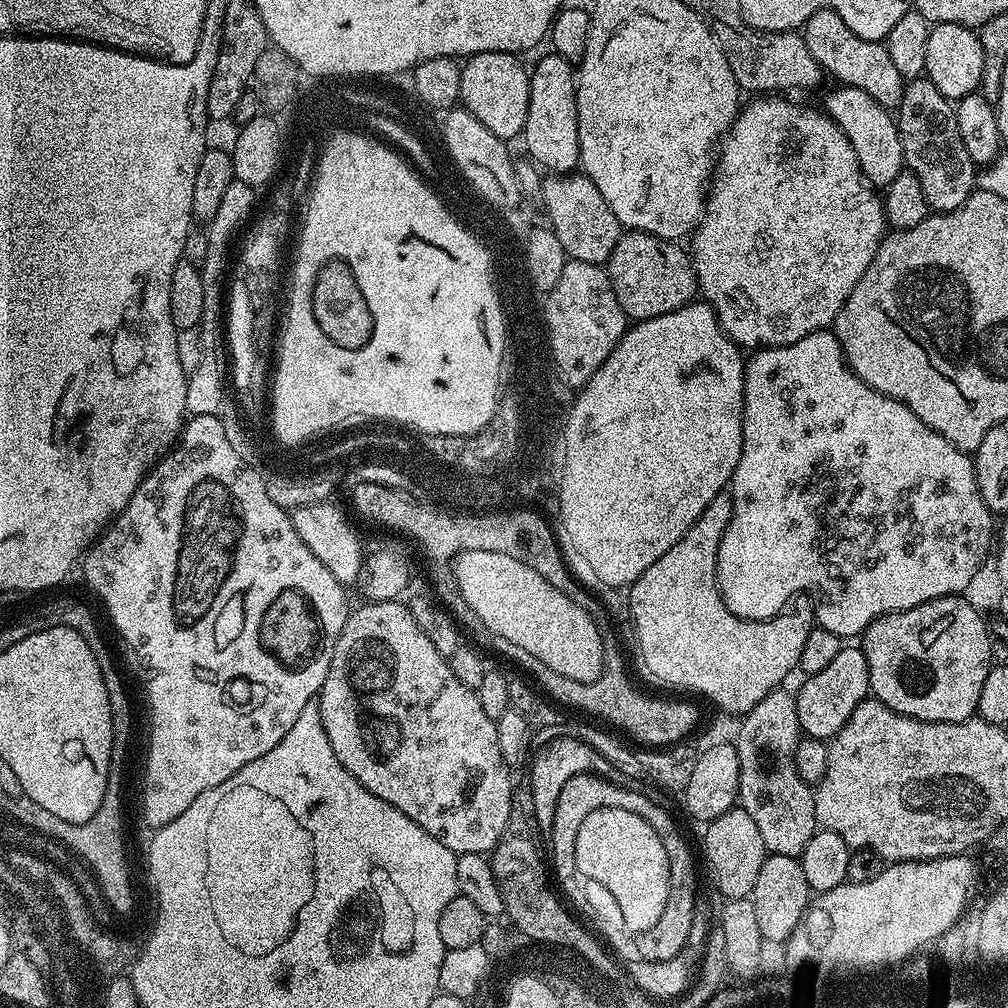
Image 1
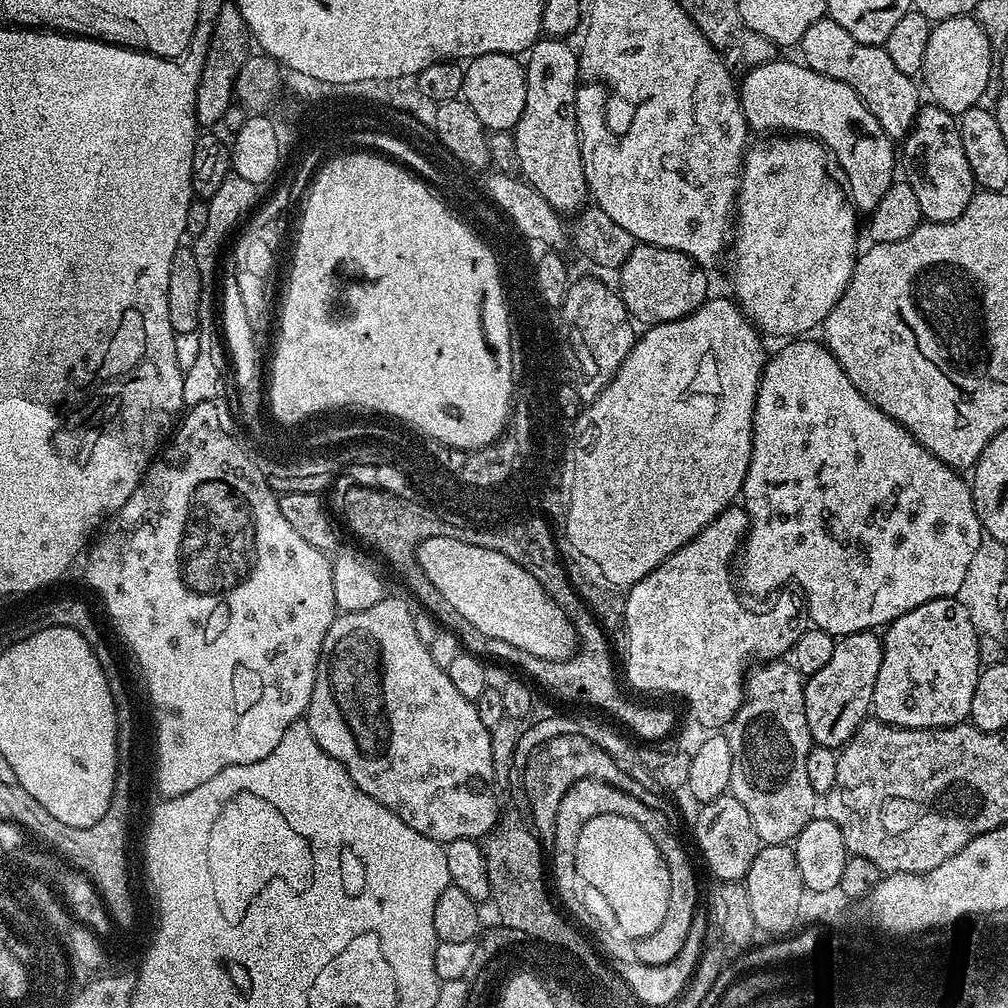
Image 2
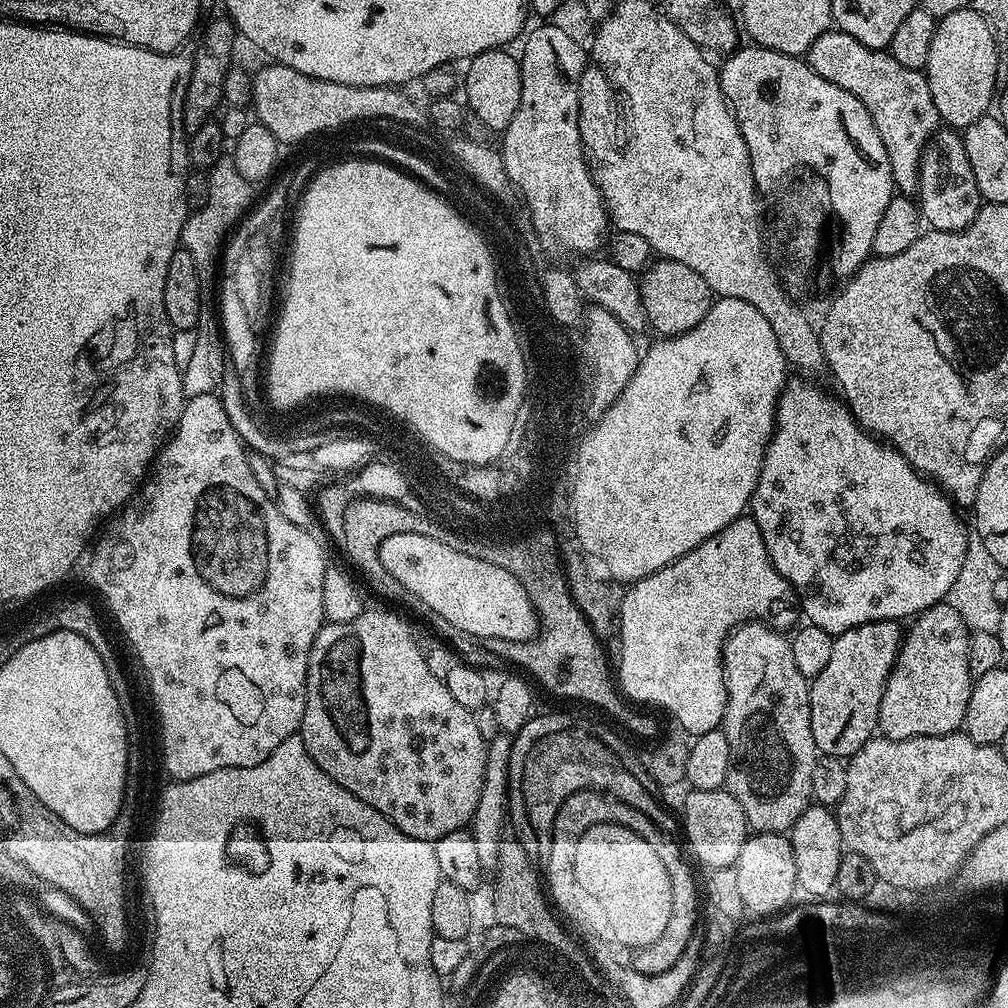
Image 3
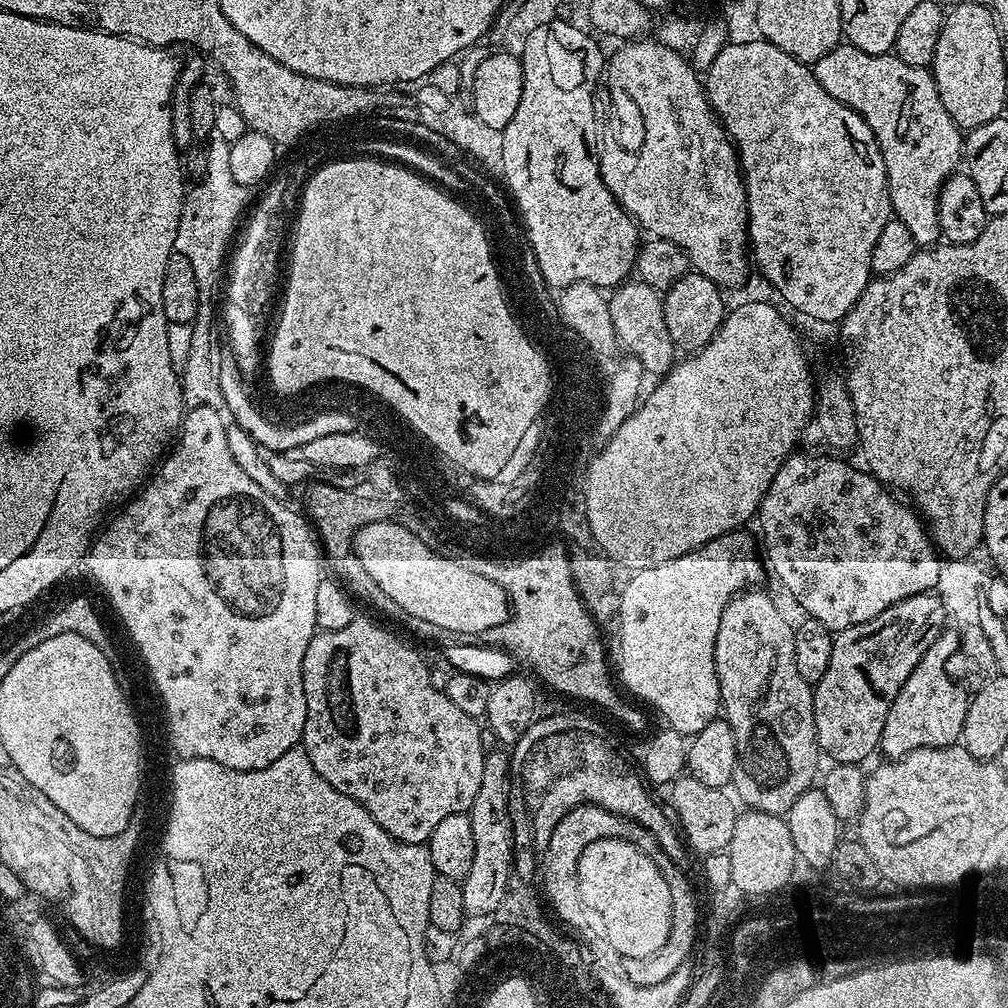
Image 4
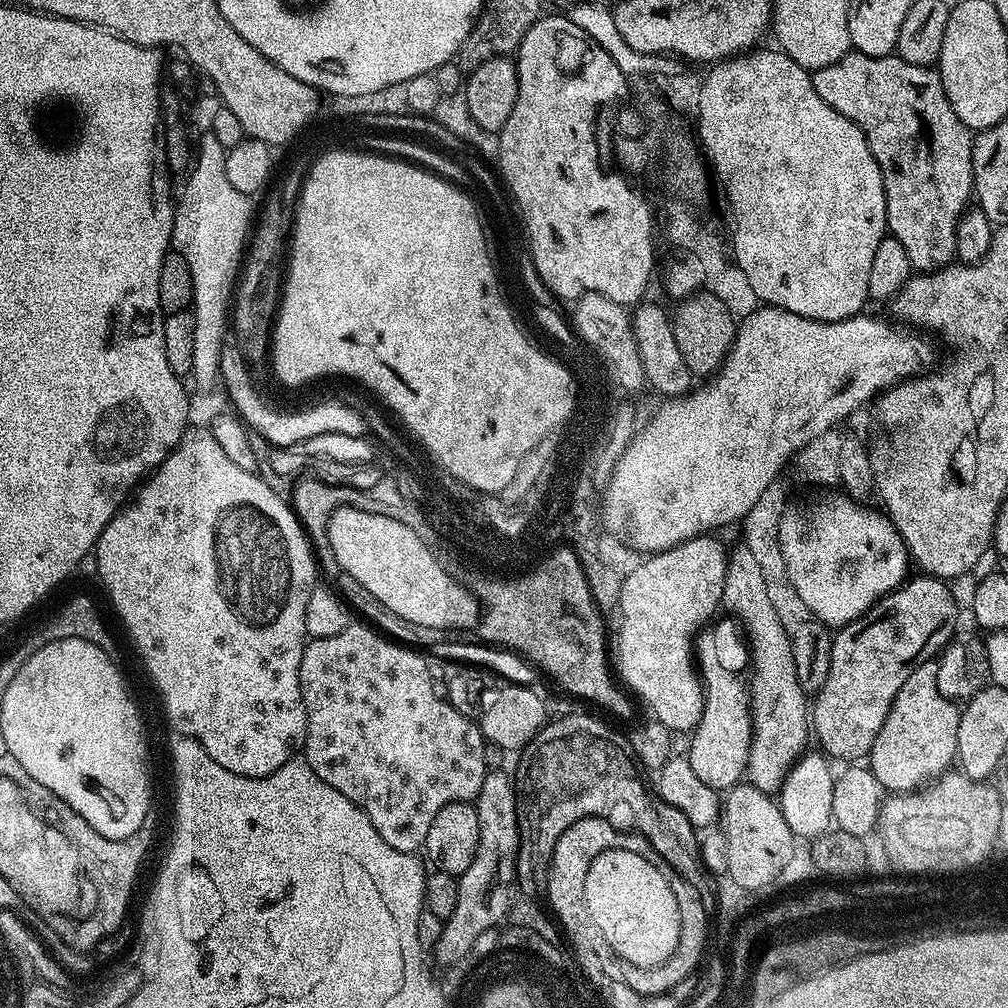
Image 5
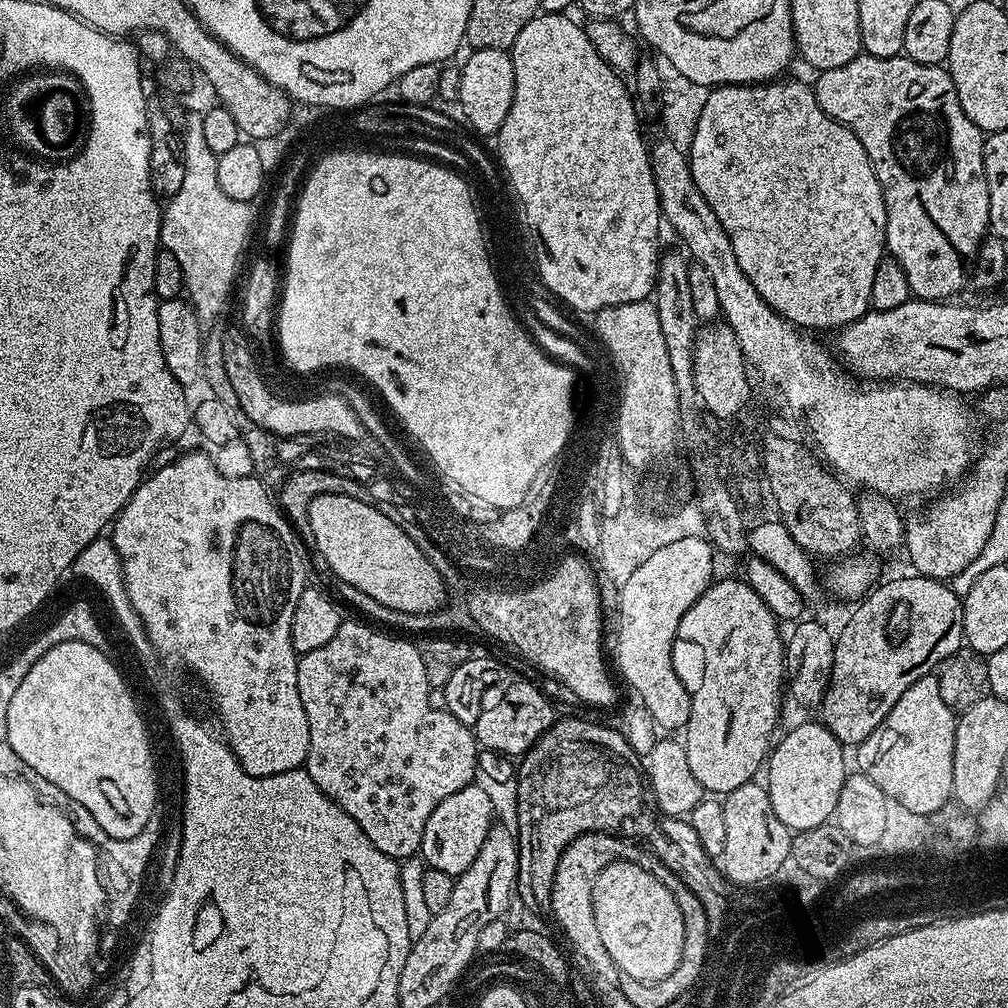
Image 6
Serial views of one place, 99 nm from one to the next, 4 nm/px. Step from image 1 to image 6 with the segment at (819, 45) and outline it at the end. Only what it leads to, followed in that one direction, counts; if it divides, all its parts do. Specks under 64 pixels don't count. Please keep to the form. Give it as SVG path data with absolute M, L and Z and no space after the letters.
M861 54L855 56L846 66L834 66L834 70L826 70L815 77L814 91L818 98L818 106L830 114L830 118L837 120L842 126L846 126L856 135L858 142L866 150L866 154L872 163L874 174L880 183L880 189L884 195L884 205L886 206L886 234L884 242L886 252L891 259L902 266L906 274L906 282L910 282L912 296L917 300L934 300L937 302L947 301L949 298L956 298L956 295L963 290L964 284L970 280L970 258L975 257L980 251L980 243L985 236L989 235L990 229L988 219L990 218L990 190L986 186L986 166L984 165L984 142L986 134L970 118L966 118L966 110L956 97L954 82L950 78L947 67L938 64L919 64L906 55L891 56L890 58L878 58Z

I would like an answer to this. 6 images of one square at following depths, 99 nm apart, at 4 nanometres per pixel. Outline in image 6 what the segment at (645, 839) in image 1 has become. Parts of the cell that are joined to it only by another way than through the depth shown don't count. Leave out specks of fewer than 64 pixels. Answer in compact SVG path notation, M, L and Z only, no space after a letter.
M619 860L606 866L594 882L593 912L610 958L621 972L640 980L661 980L678 966L684 927L674 894L642 866Z

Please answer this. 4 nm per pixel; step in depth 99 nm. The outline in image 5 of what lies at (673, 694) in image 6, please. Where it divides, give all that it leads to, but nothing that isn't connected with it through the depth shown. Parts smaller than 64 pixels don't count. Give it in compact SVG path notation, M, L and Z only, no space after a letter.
M705 534L696 536L693 540L682 542L673 548L667 548L665 552L658 552L649 555L647 558L641 559L639 564L632 573L625 578L624 585L621 590L621 598L618 609L618 619L620 618L620 676L619 679L629 684L642 699L648 703L648 708L653 712L655 723L664 724L668 727L668 731L673 734L691 733L692 729L698 726L698 722L702 718L702 706L704 705L704 685L701 677L698 675L697 665L694 663L694 641L698 633L717 615L716 607L721 607L723 598L723 580L726 578L726 568L729 553L724 548L724 544L720 540L715 540L715 535Z

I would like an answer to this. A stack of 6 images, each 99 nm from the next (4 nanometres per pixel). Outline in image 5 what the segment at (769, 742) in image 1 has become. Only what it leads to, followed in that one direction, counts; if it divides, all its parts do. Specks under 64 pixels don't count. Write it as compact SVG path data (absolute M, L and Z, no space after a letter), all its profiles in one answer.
M738 544L734 550L731 549L729 551L728 560L727 560L727 568L726 568L726 578L723 580L723 598L721 603L723 607L728 608L731 612L729 612L733 617L737 618L737 621L741 625L741 629L745 634L745 639L749 644L749 653L750 660L752 663L752 667L750 670L750 679L749 679L749 704L752 710L752 738L751 738L751 746L750 746L750 754L748 755L747 762L747 779L749 783L755 785L756 788L762 790L763 792L772 794L776 791L779 791L779 788L783 784L785 778L788 776L789 770L792 768L792 765L799 760L801 754L805 751L806 740L809 736L810 738L810 702L808 699L808 694L802 690L802 686L798 683L798 678L795 673L794 667L794 656L793 656L793 648L792 648L792 639L790 632L782 626L782 622L780 622L780 618L778 618L778 614L776 614L776 610L771 603L771 599L769 599L768 595L768 580L764 576L764 572L762 572L762 568L758 565L754 555L750 550L746 547L746 545Z

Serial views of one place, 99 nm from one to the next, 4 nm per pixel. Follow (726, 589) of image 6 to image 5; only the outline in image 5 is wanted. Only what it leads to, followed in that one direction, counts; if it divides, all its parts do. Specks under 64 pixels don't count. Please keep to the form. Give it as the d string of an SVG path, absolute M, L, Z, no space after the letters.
M727 619L709 623L694 641L694 656L704 685L704 705L702 718L690 733L692 745L686 749L694 774L717 790L733 788L745 779L752 738L749 681L745 676L750 668L749 644L741 625L735 619Z

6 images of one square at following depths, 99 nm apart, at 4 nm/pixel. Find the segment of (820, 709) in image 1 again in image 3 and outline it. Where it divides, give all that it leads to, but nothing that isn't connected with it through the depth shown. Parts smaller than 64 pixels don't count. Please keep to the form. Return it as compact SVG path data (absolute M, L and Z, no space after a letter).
M879 620L854 626L834 639L830 662L809 690L810 727L817 753L851 758L872 739L880 723L880 703L888 676L896 664L902 628L895 620Z

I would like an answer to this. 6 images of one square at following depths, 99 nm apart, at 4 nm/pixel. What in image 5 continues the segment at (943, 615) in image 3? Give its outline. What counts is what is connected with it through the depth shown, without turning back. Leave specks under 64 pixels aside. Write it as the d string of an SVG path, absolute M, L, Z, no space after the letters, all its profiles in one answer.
M930 659L918 666L902 682L902 690L898 690L890 714L886 714L886 722L882 722L882 730L878 730L878 738L874 738L874 746L866 757L867 767L878 778L881 789L903 794L939 780L956 760L959 721L960 708L939 693L937 661Z

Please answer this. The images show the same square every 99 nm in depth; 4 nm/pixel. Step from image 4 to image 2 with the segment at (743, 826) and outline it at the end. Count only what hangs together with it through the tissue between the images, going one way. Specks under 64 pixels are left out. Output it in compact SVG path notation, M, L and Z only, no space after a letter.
M765 844L750 862L750 870L743 886L750 898L754 922L761 933L769 932L772 938L786 937L799 925L798 905L804 889L802 874L798 874L795 847L787 844Z

